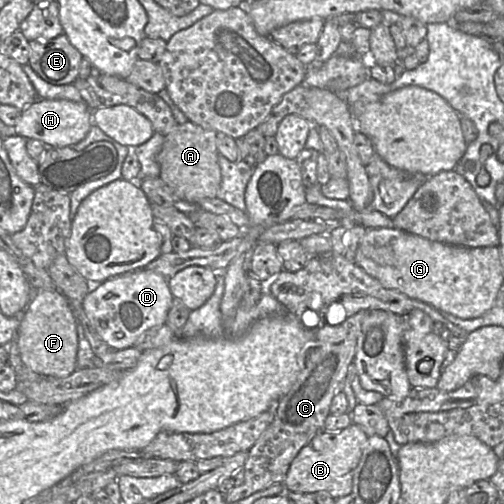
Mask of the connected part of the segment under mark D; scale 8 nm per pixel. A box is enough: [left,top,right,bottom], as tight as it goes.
[83,269,174,350]

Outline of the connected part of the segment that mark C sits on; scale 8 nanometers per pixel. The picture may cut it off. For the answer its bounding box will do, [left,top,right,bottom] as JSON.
[223,310,367,503]

